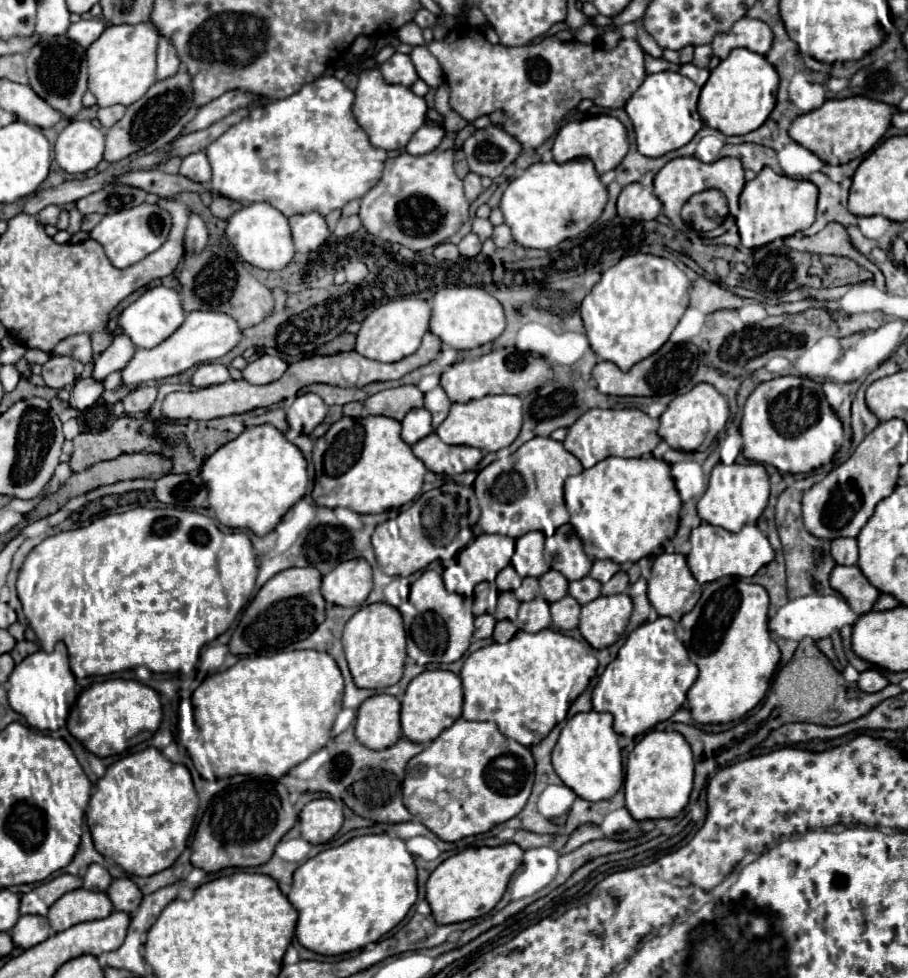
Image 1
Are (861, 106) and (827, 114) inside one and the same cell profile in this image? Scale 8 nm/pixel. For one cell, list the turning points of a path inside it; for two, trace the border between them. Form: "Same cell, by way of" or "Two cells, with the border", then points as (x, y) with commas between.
Same cell, by way of (844, 105)

